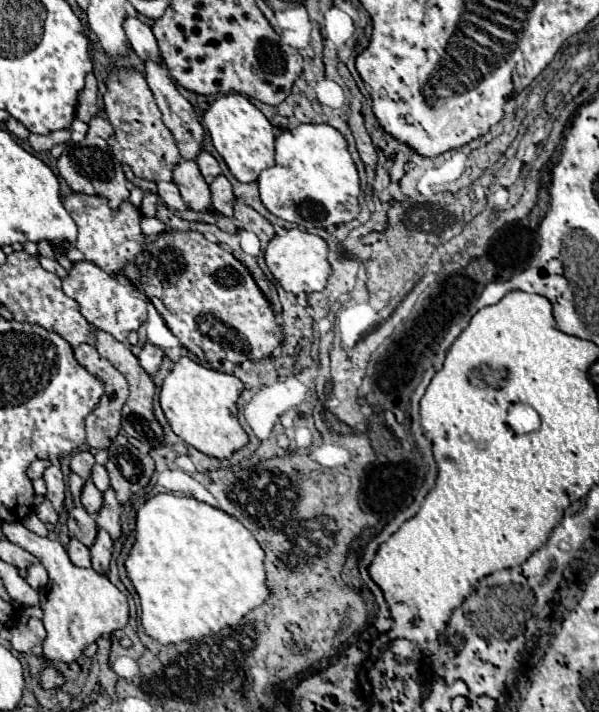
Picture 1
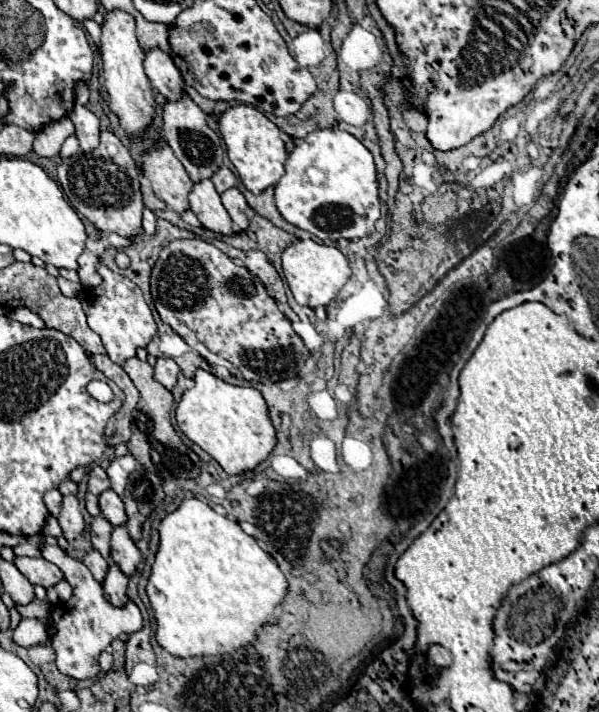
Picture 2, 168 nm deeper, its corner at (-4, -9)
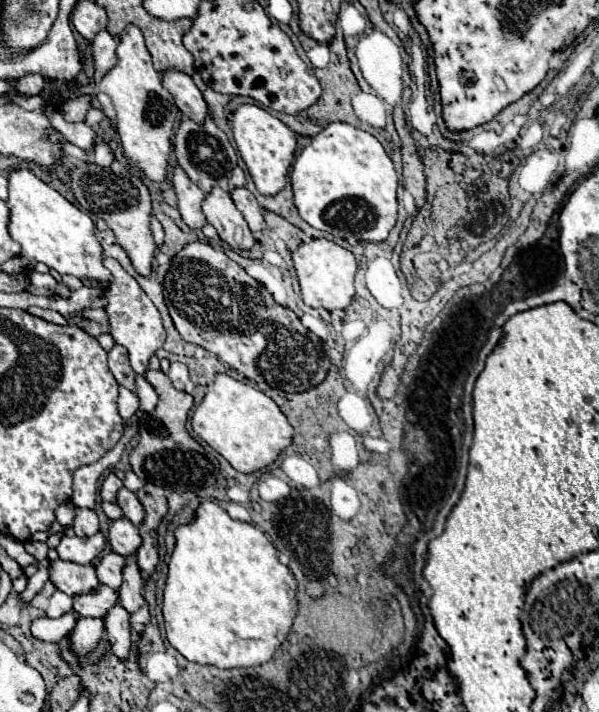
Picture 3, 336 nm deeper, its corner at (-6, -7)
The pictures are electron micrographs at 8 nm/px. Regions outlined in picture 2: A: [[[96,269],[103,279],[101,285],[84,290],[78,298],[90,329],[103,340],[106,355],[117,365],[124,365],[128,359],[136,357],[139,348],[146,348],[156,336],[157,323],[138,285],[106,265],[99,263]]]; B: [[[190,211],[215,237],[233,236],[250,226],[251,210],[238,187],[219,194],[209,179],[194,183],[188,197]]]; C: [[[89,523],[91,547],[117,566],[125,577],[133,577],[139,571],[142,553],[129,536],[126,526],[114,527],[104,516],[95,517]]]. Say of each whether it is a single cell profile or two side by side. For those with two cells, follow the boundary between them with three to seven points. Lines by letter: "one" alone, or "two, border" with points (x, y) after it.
A: one
B: two, border (220, 194), (220, 201), (236, 231)
C: two, border (114, 527), (110, 535), (109, 560)

